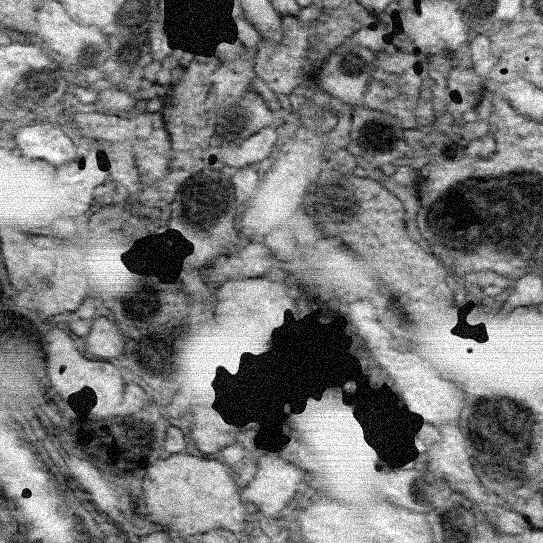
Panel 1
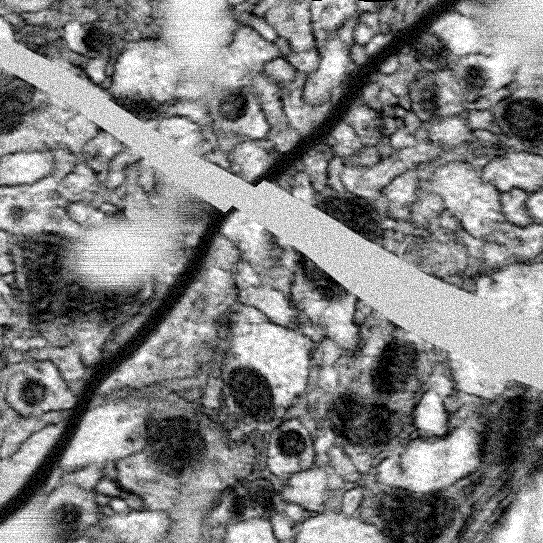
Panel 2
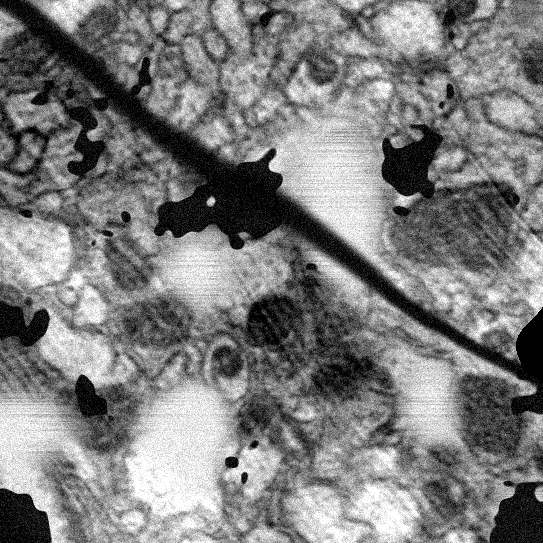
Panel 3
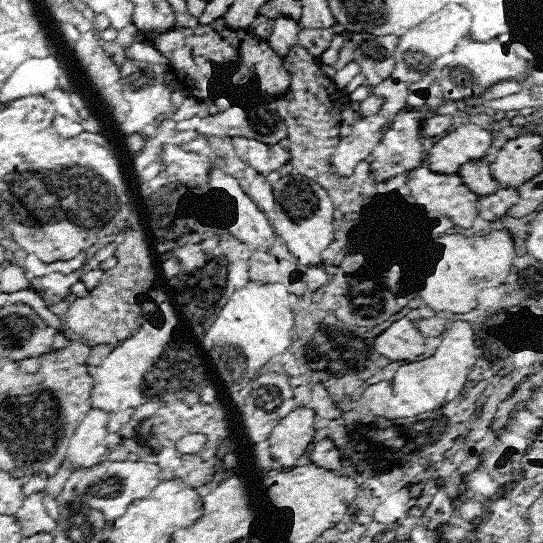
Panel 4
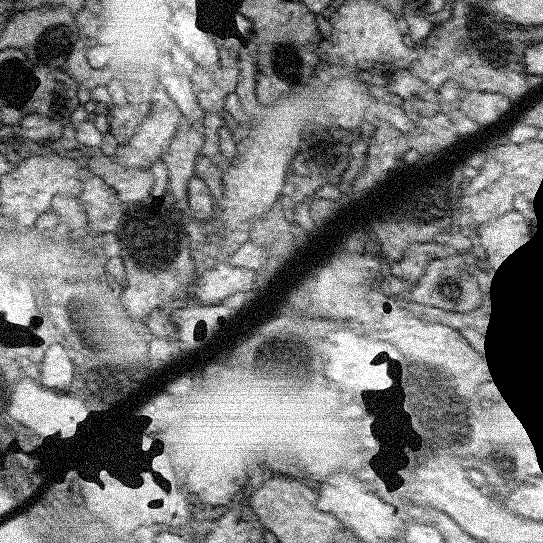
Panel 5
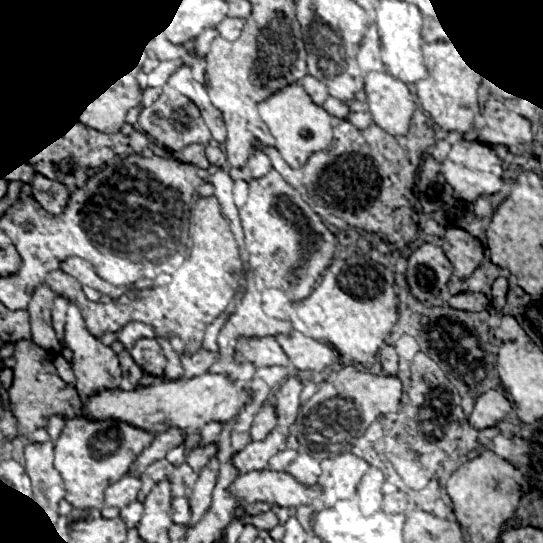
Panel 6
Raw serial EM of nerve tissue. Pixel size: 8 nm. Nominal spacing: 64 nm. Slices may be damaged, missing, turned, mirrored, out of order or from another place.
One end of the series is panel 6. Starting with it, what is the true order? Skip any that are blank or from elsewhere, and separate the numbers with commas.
6, 5, 2, 3, 1, 4

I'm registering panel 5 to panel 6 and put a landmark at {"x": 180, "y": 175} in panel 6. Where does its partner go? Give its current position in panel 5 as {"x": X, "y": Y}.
{"x": 400, "y": 244}

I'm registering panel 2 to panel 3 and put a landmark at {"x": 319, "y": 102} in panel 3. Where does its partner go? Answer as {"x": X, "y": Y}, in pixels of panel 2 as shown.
{"x": 232, "y": 137}

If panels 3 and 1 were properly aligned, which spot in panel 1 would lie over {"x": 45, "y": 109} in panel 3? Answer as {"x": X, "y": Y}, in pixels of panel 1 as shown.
{"x": 52, "y": 141}

